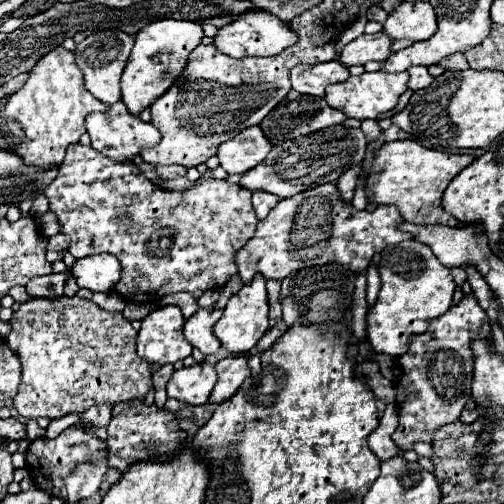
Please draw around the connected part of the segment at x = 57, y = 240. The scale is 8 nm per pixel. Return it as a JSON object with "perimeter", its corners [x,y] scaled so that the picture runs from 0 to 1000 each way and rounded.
{"perimeter":[[[111,464],[111,468],[103,468],[99,480],[95,480],[95,508],[91,508],[95,520],[123,516],[123,508],[127,508],[131,496],[135,496],[135,484],[139,484],[135,468],[127,468],[127,464]]]}

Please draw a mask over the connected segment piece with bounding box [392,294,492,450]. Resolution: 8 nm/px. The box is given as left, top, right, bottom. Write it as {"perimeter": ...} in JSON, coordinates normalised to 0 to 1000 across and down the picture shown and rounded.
{"perimeter":[[[940,583],[921,587],[885,623],[857,635],[845,663],[821,667],[813,694],[790,710],[790,718],[798,726],[798,746],[786,762],[790,802],[794,802],[794,841],[790,841],[786,857],[778,861],[778,873],[786,877],[786,885],[794,885],[798,893],[813,893],[821,877],[857,877],[857,861],[869,849],[877,849],[881,841],[897,841],[897,837],[913,833],[913,821],[917,821],[917,813],[921,813],[921,806],[937,782],[933,766],[937,766],[937,738],[940,738],[940,706],[933,694],[933,683],[944,671],[976,675],[976,663],[972,663],[968,627],[952,611]]]}

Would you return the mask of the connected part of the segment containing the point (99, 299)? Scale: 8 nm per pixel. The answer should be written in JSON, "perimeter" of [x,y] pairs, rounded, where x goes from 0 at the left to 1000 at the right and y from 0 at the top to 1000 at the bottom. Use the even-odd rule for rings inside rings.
{"perimeter":[[[190,579],[183,595],[210,619],[242,619],[250,607],[250,595],[238,591],[230,579]]]}

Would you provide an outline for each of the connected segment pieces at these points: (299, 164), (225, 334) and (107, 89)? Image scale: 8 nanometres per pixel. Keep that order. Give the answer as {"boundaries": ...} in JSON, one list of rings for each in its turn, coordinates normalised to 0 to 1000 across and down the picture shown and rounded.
{"boundaries":[[[[687,250],[643,254],[591,278],[567,278],[556,290],[544,290],[536,306],[520,317],[520,325],[512,325],[508,333],[492,337],[480,349],[476,369],[492,373],[496,381],[520,377],[552,393],[571,393],[583,389],[587,381],[603,381],[611,373],[647,361],[667,361],[667,353],[675,353],[679,341],[687,341],[694,329],[718,325],[722,302],[726,302],[726,270],[714,254],[687,254]]],[[[504,548],[500,563],[484,567],[472,583],[464,583],[448,611],[440,631],[425,643],[425,667],[437,675],[440,690],[452,694],[456,702],[480,702],[480,698],[496,698],[512,675],[528,663],[528,655],[536,651],[532,643],[532,591],[528,591],[528,556],[520,548]]],[[[187,63],[167,83],[159,83],[147,99],[151,123],[167,143],[171,179],[214,210],[238,198],[238,151],[262,103],[262,91],[266,91],[266,71],[250,63]]]]}

